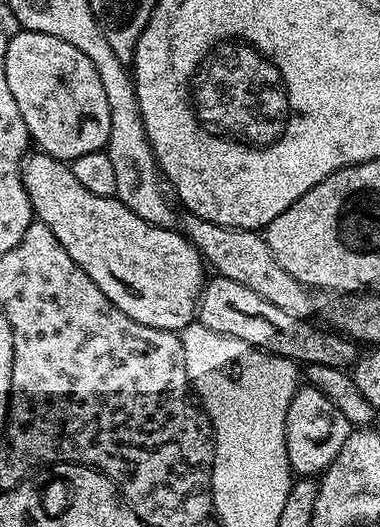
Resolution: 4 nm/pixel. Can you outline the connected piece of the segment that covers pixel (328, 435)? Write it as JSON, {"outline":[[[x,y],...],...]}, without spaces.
{"outline":[[[304,384],[296,391],[294,400],[290,400],[290,408],[286,412],[286,452],[292,473],[296,476],[319,476],[324,469],[342,452],[342,444],[346,444],[353,426],[346,416],[322,392],[313,386]]]}

